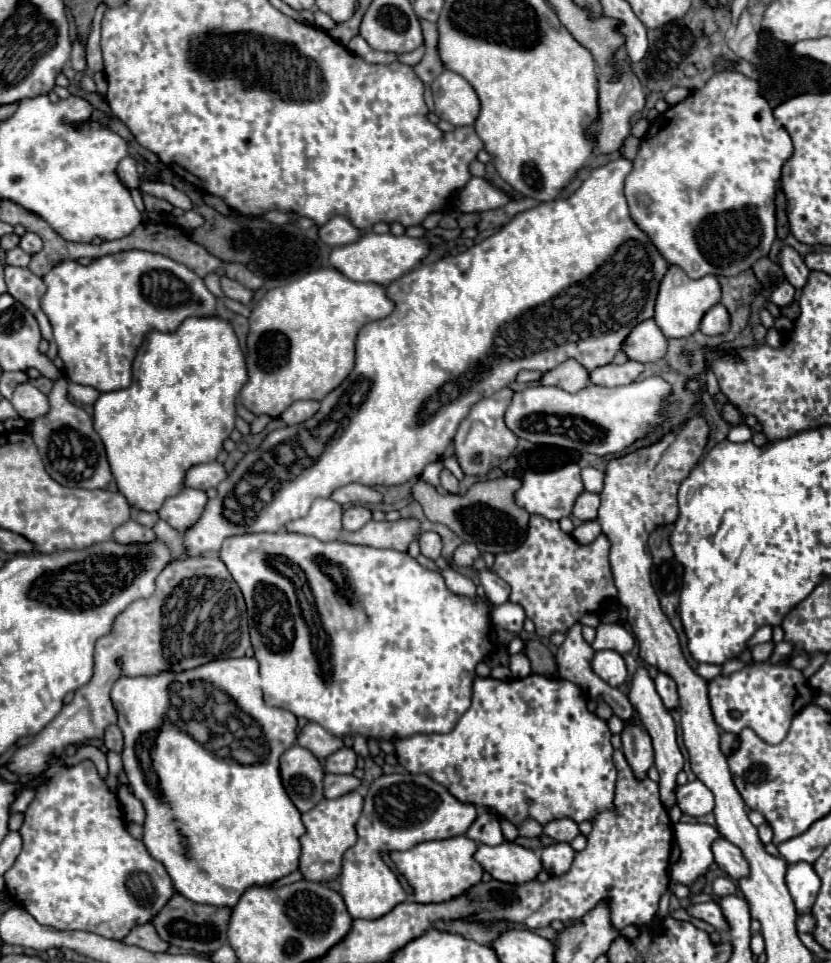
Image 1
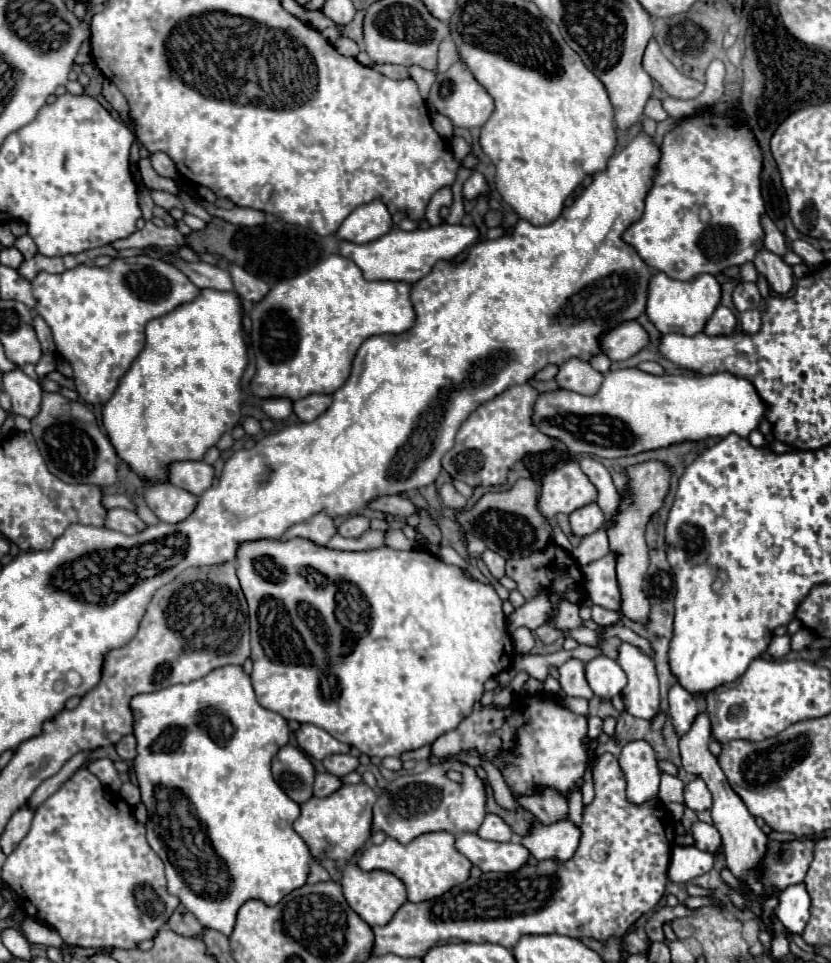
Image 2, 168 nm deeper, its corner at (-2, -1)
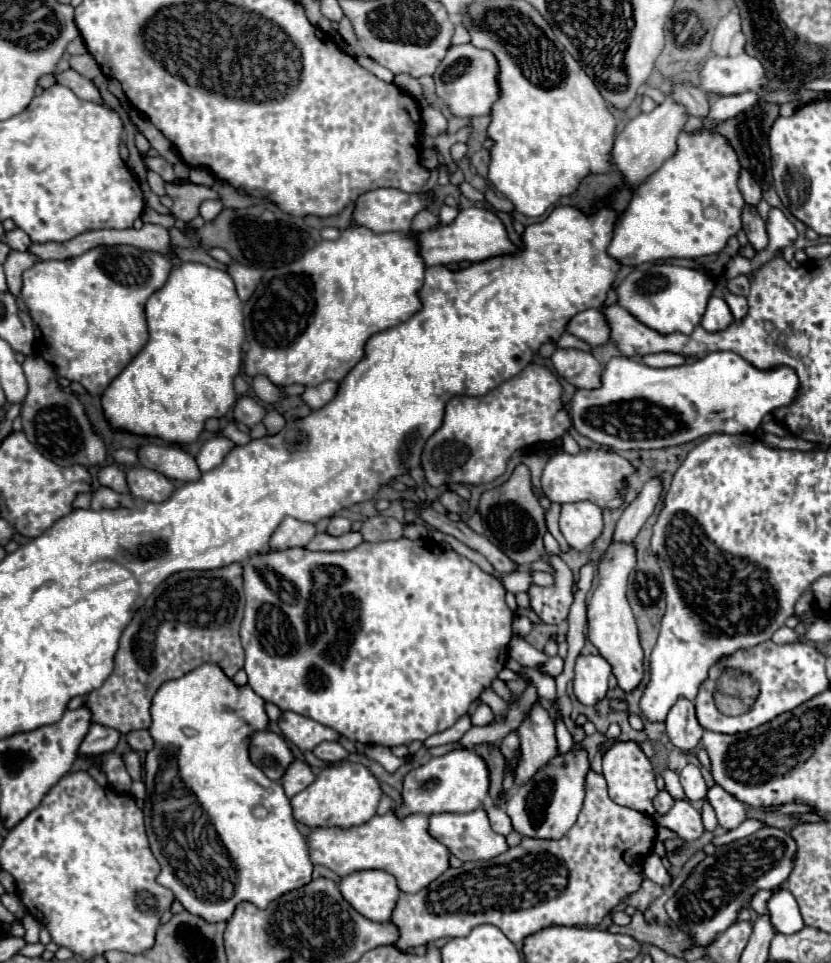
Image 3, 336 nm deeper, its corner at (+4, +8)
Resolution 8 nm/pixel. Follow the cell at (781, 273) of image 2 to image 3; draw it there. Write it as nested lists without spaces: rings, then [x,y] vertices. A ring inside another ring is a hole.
[[[745,204],[743,212],[741,212],[741,220],[743,220],[743,230],[749,238],[749,242],[757,248],[757,250],[765,250],[769,240],[767,240],[767,232],[765,232],[765,222],[759,216],[755,206]]]

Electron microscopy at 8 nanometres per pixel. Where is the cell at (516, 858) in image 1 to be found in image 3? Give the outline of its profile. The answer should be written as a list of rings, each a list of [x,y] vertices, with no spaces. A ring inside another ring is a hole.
[[[477,808],[473,812],[465,812],[465,814],[453,814],[453,812],[431,814],[429,816],[429,834],[435,840],[439,840],[443,846],[447,846],[449,852],[453,856],[457,856],[461,862],[489,860],[491,856],[499,856],[509,848],[505,842],[505,836],[499,836],[491,830],[487,812],[483,808]]]

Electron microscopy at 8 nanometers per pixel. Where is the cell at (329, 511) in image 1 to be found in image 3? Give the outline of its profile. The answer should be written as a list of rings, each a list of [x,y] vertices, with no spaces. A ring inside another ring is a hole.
[[[285,518],[283,524],[279,524],[279,528],[271,536],[269,552],[305,548],[313,536],[315,536],[313,524],[303,524],[301,520],[295,520],[295,518]]]

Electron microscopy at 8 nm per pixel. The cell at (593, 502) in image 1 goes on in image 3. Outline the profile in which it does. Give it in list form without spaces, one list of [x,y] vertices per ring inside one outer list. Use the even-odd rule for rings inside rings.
[[[593,502],[561,504],[559,530],[573,550],[585,552],[603,532],[601,508]]]

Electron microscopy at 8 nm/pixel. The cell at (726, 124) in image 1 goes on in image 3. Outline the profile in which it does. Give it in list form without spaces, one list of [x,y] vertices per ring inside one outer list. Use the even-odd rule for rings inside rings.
[[[703,130],[695,134],[681,132],[677,146],[677,154],[665,160],[663,166],[635,190],[629,208],[625,210],[613,232],[607,254],[621,266],[635,266],[667,258],[699,258],[707,254],[719,254],[725,248],[727,240],[741,230],[741,210],[745,204],[737,188],[741,166],[729,142],[721,134]]]

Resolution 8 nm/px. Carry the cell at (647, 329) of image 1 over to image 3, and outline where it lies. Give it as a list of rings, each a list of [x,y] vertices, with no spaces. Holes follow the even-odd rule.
[[[583,310],[575,314],[567,326],[565,332],[577,336],[579,340],[587,342],[589,346],[603,346],[607,340],[607,324],[603,324],[603,316],[599,316],[599,310]]]

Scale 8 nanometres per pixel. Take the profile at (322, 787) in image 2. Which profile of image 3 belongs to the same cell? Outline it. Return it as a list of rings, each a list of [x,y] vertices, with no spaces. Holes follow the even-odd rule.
[[[293,760],[281,778],[281,786],[283,786],[287,798],[293,798],[297,792],[307,788],[307,784],[311,784],[311,780],[315,780],[311,768],[303,760]]]

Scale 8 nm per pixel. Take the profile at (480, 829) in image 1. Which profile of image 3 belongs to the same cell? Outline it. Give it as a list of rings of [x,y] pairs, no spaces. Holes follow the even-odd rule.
[[[489,806],[485,808],[489,820],[491,820],[491,828],[493,832],[501,834],[501,836],[507,836],[509,832],[513,832],[513,826],[511,826],[511,818],[505,814],[503,806]]]

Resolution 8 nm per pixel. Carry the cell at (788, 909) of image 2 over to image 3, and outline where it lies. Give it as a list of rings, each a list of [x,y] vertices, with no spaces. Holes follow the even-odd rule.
[[[783,888],[783,892],[775,892],[775,896],[771,896],[767,908],[769,908],[771,924],[773,924],[775,932],[795,934],[805,928],[805,922],[799,914],[799,906],[795,904],[795,898],[791,896],[791,892],[787,888]]]

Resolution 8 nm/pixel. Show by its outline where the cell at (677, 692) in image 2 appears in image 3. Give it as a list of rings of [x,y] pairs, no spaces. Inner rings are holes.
[[[677,700],[667,716],[667,736],[673,746],[691,752],[701,742],[703,728],[695,720],[695,706],[691,700]]]

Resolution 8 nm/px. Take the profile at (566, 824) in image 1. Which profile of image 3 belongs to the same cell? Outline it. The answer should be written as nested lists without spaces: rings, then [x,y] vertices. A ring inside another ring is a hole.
[[[535,702],[523,722],[517,728],[521,748],[523,748],[523,764],[519,764],[519,776],[515,776],[515,784],[523,784],[551,752],[555,752],[557,742],[555,742],[555,724],[549,716],[549,712]]]

